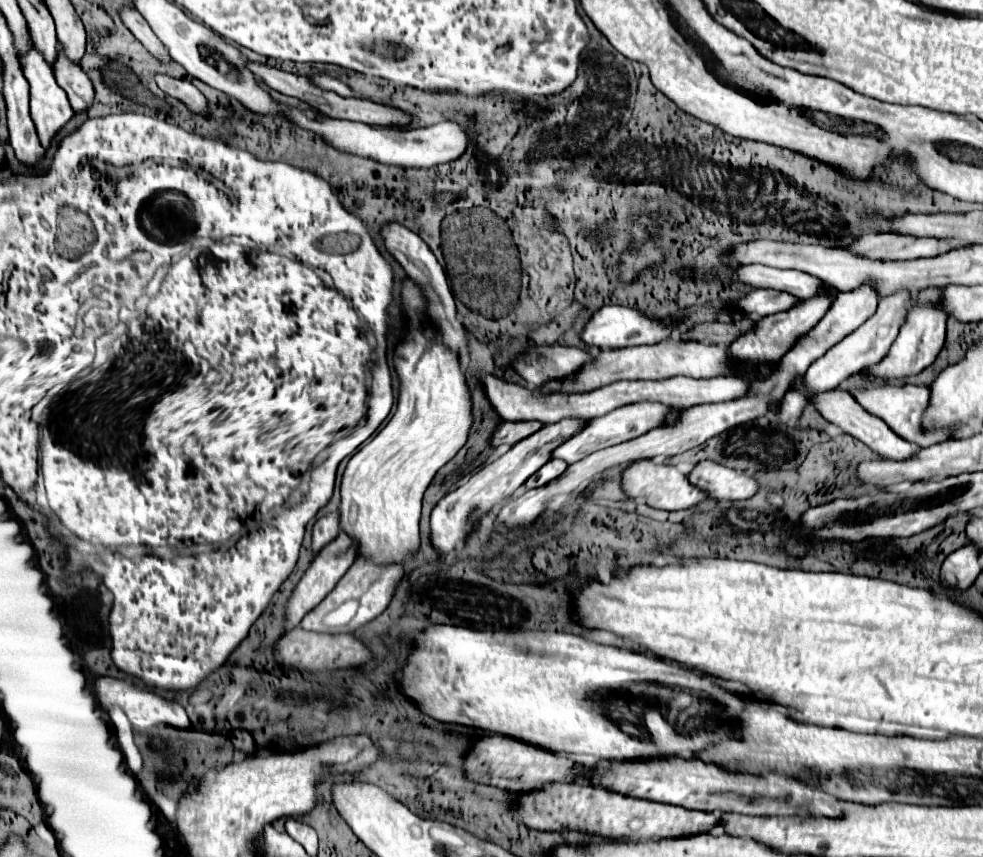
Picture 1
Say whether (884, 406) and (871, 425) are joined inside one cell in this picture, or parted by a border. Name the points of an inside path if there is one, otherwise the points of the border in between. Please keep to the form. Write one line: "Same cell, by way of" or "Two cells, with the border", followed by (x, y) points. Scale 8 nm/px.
Two cells, with the border (856, 399), (866, 410), (870, 411), (870, 414), (875, 414), (886, 422), (888, 426), (891, 426), (891, 429), (898, 436)

